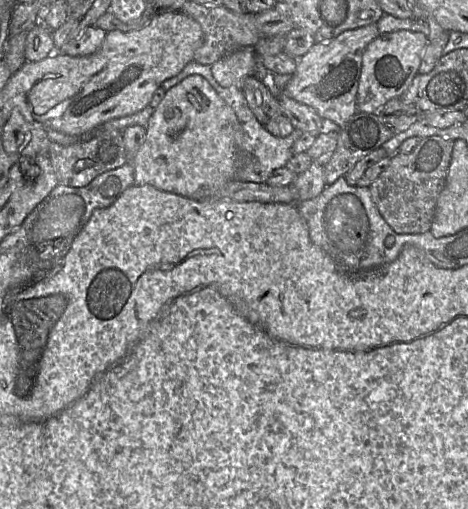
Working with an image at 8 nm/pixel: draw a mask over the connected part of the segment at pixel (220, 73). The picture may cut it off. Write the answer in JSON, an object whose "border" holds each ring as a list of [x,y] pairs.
{"border":[[[253,47],[228,54],[210,66],[213,78],[221,87],[239,89],[243,79],[252,76],[256,67],[257,57]]]}

